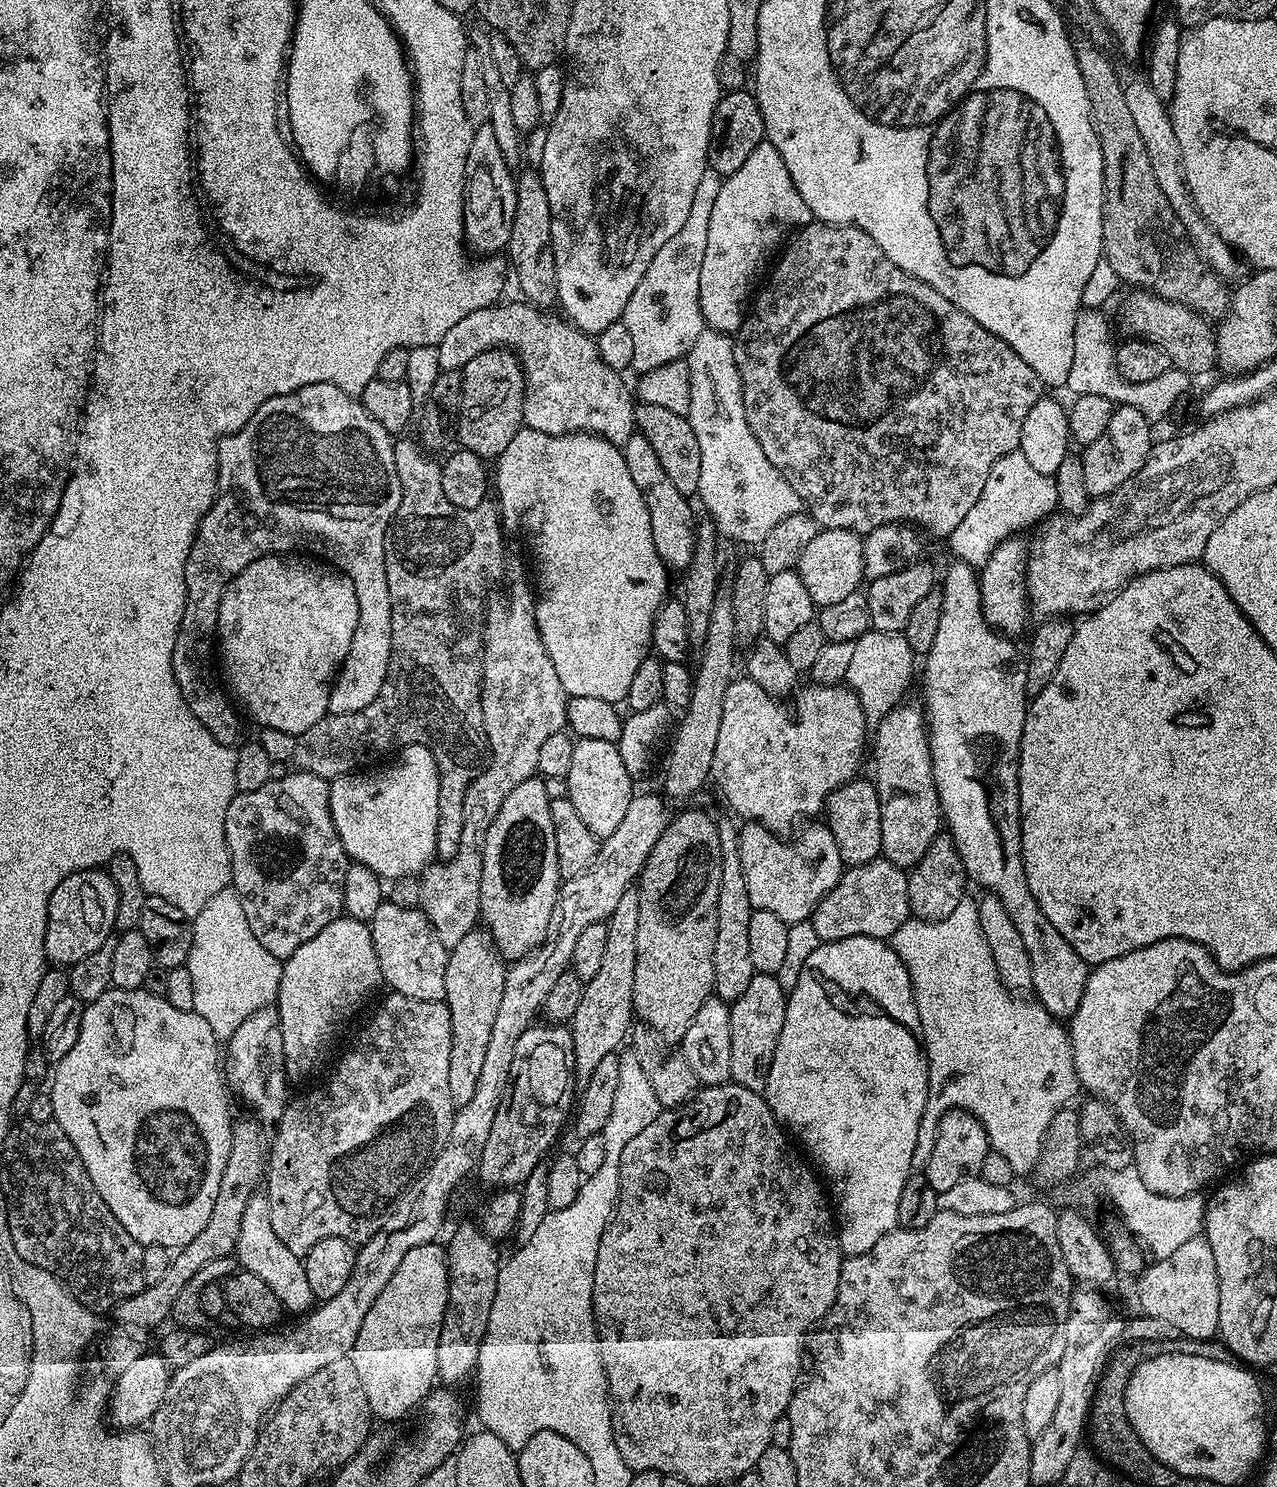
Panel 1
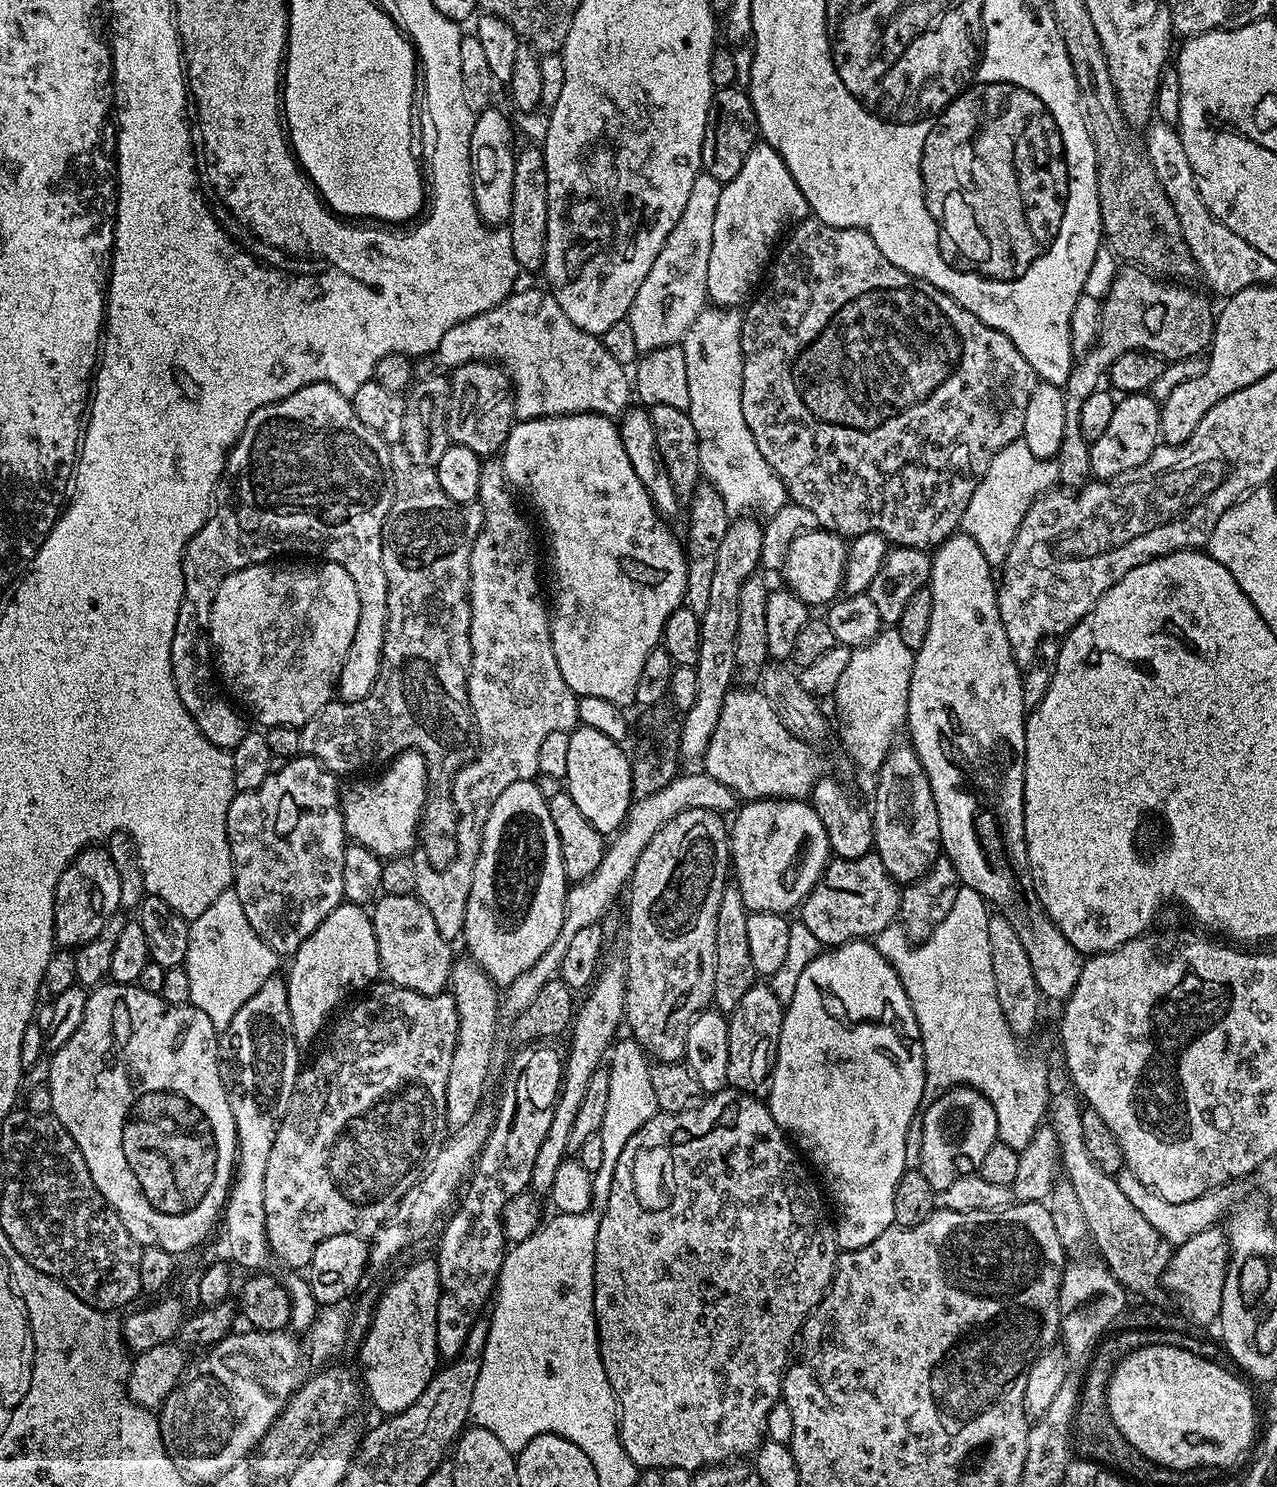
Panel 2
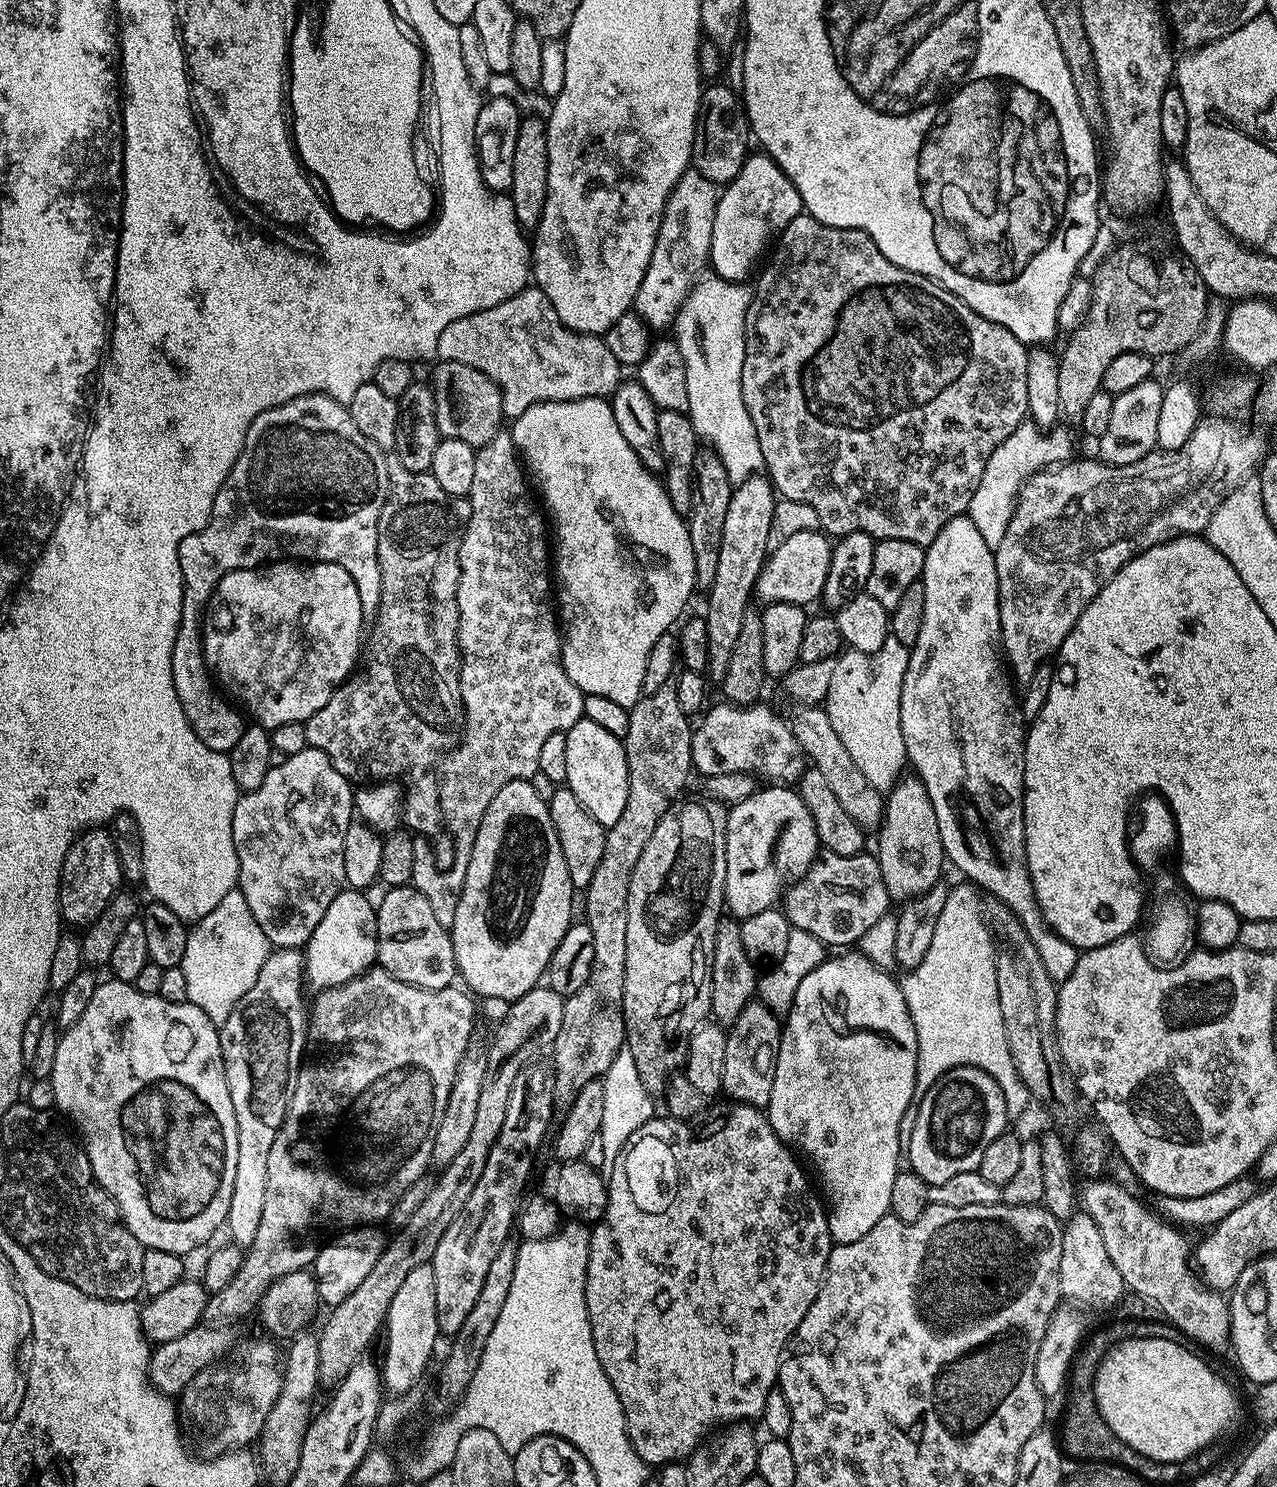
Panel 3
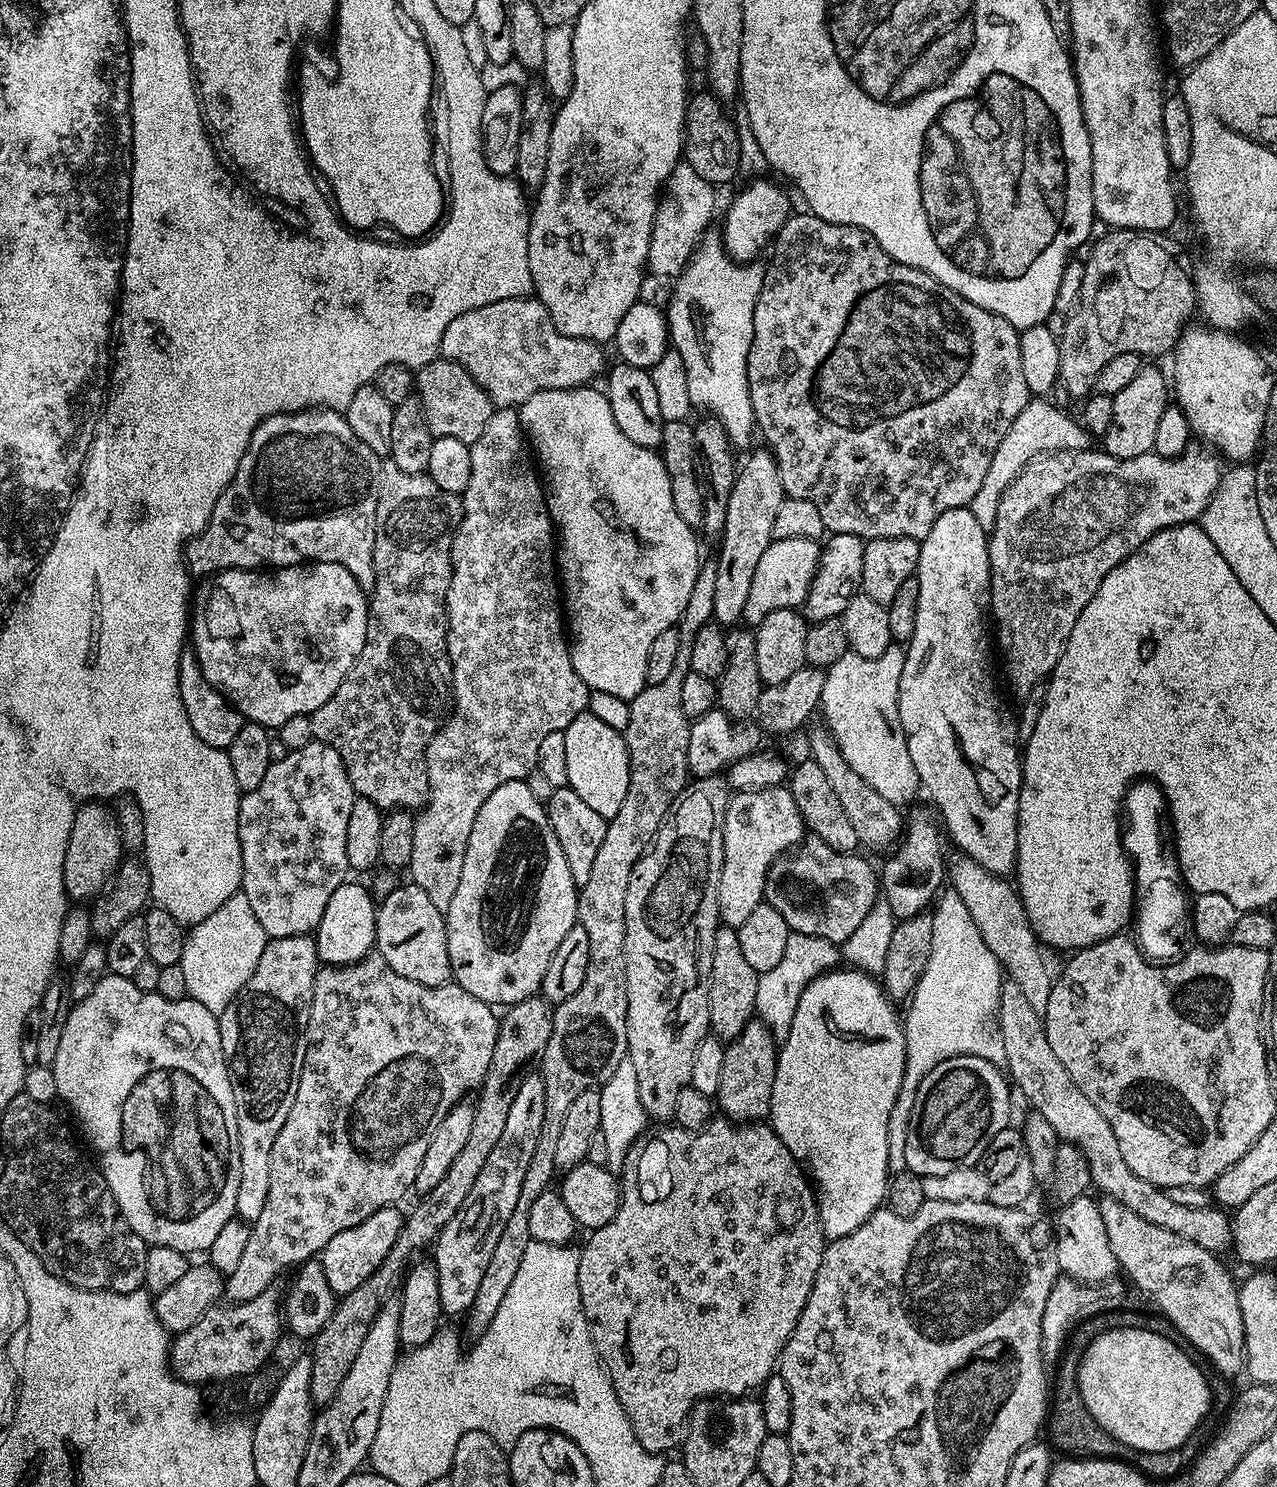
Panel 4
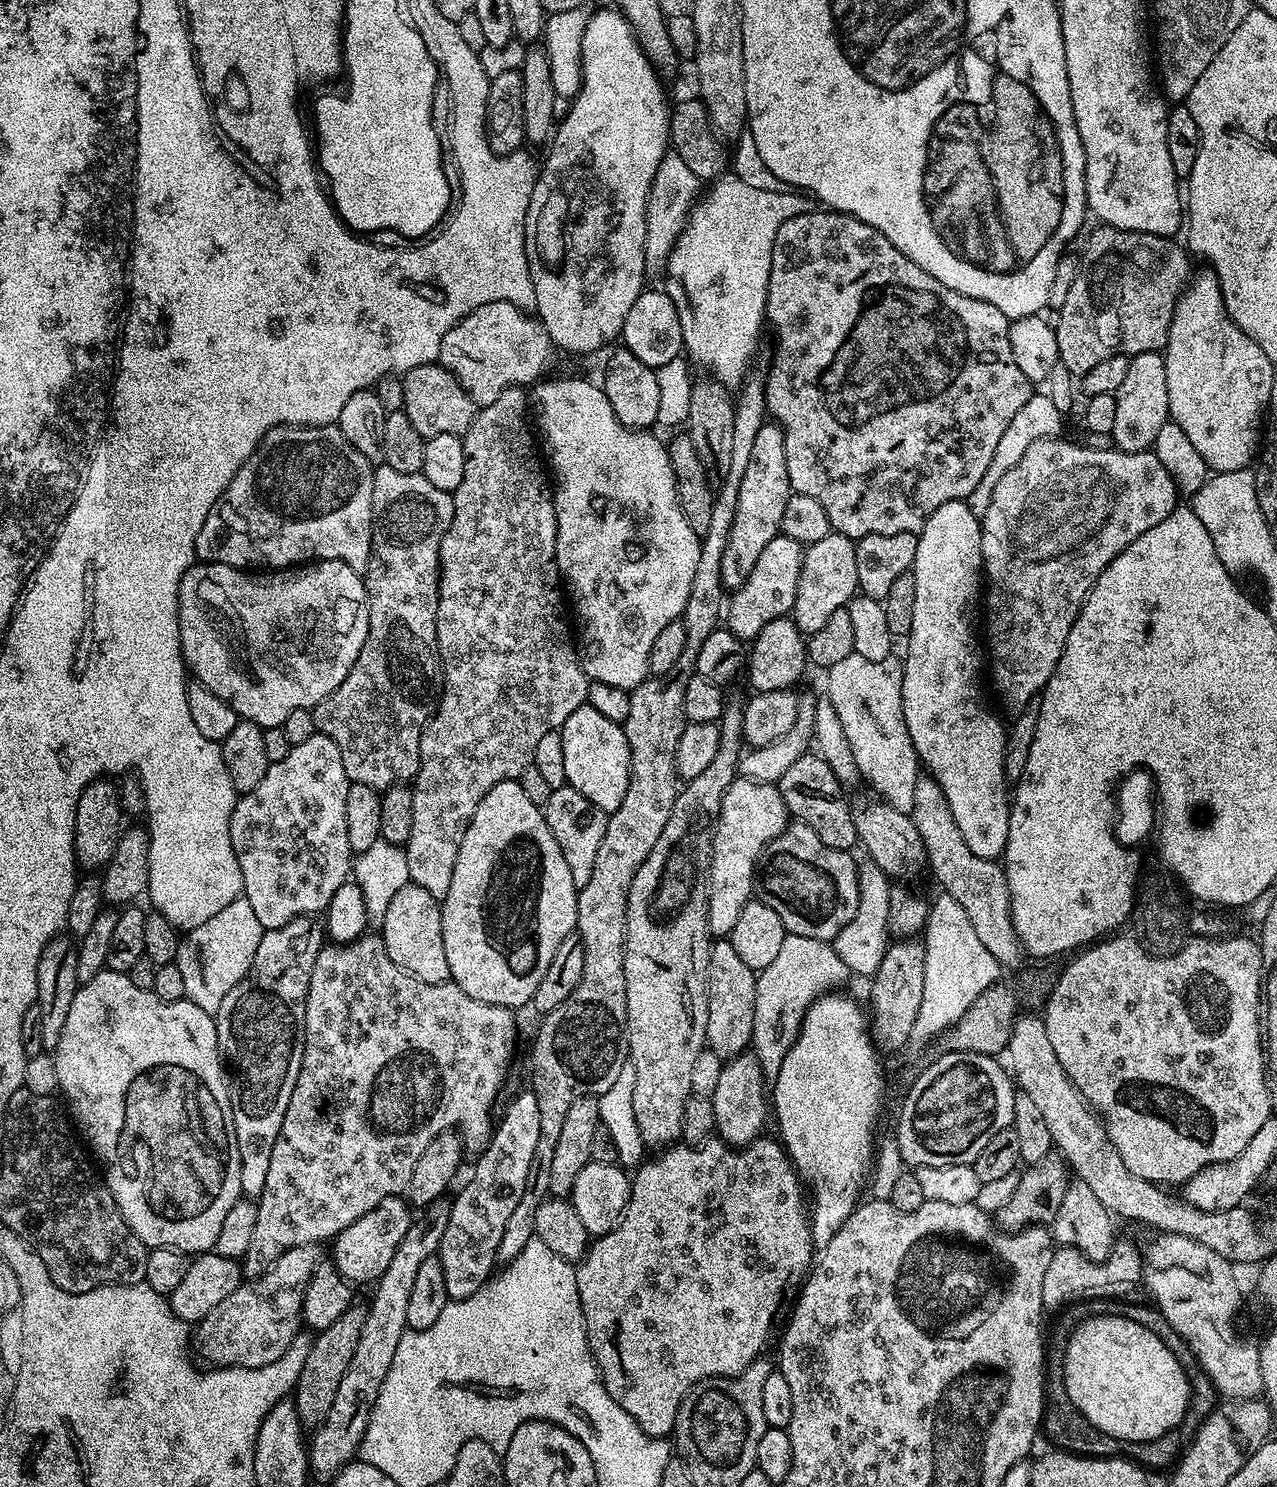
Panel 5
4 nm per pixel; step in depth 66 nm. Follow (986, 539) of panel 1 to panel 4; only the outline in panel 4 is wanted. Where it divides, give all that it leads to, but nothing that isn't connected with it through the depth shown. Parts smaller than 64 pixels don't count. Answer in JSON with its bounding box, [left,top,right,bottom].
[969,398,1094,531]

